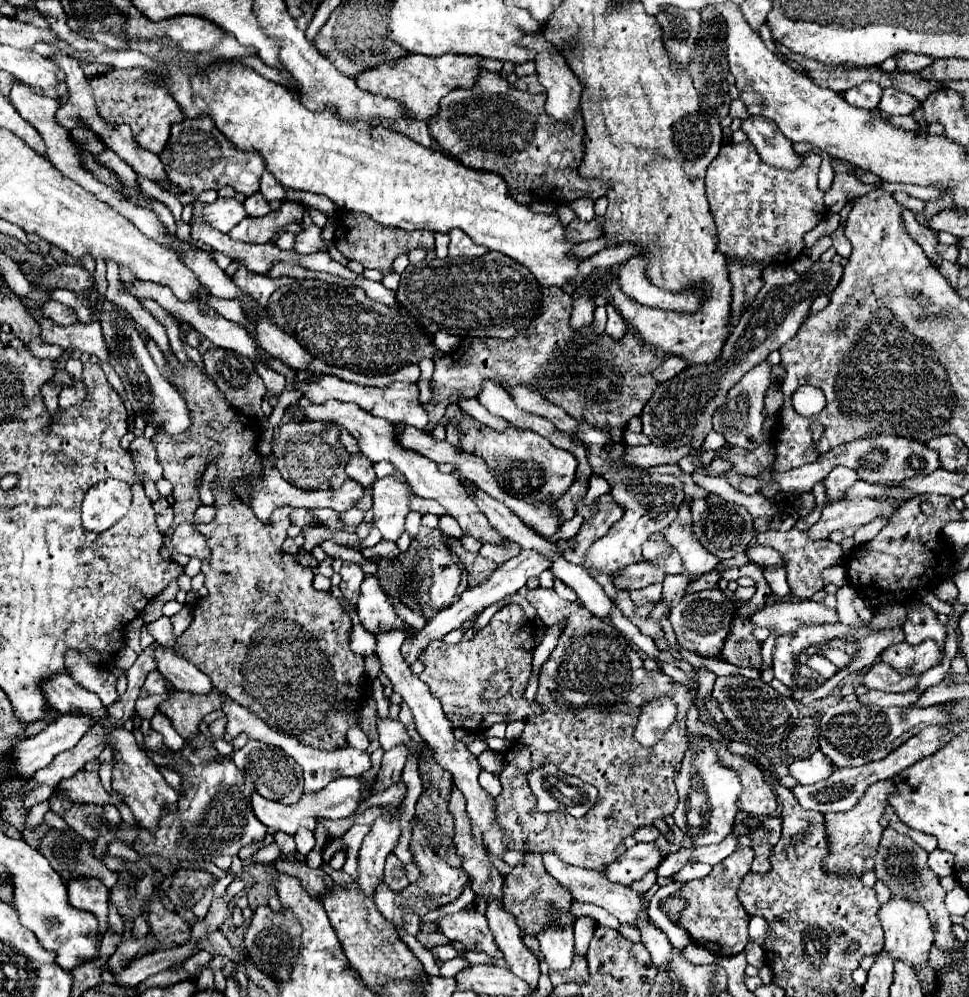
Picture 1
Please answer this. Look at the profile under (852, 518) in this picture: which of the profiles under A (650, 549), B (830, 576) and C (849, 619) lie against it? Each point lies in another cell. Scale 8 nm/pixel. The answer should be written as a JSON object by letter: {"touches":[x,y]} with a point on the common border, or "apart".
{"A":"apart","B":"apart","C":"apart"}

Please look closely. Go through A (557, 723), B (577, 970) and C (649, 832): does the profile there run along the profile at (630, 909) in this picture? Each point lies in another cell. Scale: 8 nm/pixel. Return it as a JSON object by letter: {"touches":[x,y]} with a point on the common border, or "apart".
{"A":{"touches":[571,864]},"B":"apart","C":"apart"}

